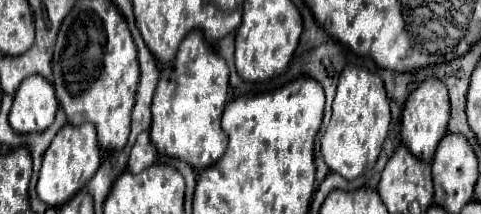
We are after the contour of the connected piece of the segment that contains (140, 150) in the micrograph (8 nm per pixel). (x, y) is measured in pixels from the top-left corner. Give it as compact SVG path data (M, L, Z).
M149 132L139 134L139 138L131 150L131 156L129 156L129 172L139 174L141 170L149 168L155 162L155 156L157 156L157 150L149 138Z

